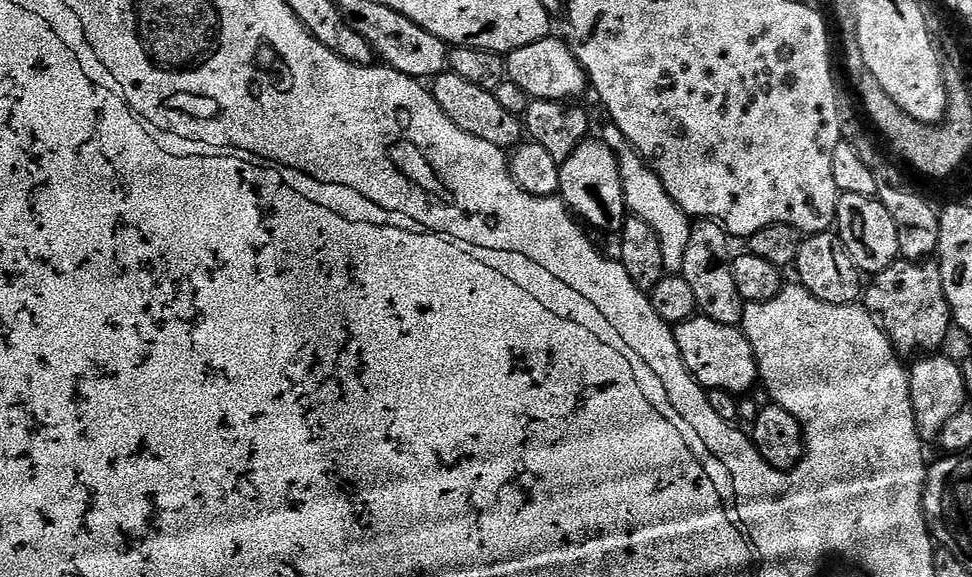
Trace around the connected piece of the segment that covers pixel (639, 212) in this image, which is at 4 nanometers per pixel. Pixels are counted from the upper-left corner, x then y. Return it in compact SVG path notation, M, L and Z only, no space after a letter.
M614 123L605 124L602 139L618 158L618 170L622 174L625 209L642 222L646 222L646 226L650 226L650 230L654 230L654 234L658 234L658 242L662 242L662 258L665 269L683 269L684 251L686 246L690 246L693 221L677 206L674 198L670 198L670 194L666 194L666 186L662 186L658 174L654 174L650 165L637 154L634 146L626 138L626 134L622 134L622 130L618 130L618 126Z

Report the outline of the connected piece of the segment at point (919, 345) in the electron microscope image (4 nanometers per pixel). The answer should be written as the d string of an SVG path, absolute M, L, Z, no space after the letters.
M901 258L886 270L875 273L871 280L872 285L869 288L867 285L862 292L863 307L876 317L901 357L916 358L943 349L940 347L948 336L948 327L951 329L954 321L946 302L939 263Z

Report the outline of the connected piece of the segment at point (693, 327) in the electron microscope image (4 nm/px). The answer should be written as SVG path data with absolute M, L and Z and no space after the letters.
M697 314L692 319L675 325L674 331L682 362L701 388L739 394L738 392L748 392L752 387L757 387L754 350L739 327L722 326L722 322L714 322Z

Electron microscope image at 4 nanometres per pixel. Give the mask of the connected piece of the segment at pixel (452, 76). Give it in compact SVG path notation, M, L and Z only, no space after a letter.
M445 70L431 81L432 97L442 106L446 118L454 122L466 134L474 134L474 138L482 138L482 142L490 142L505 150L512 150L525 139L526 128L521 117L510 114L510 110L502 110L495 91L487 92L474 83L459 77L454 71Z

